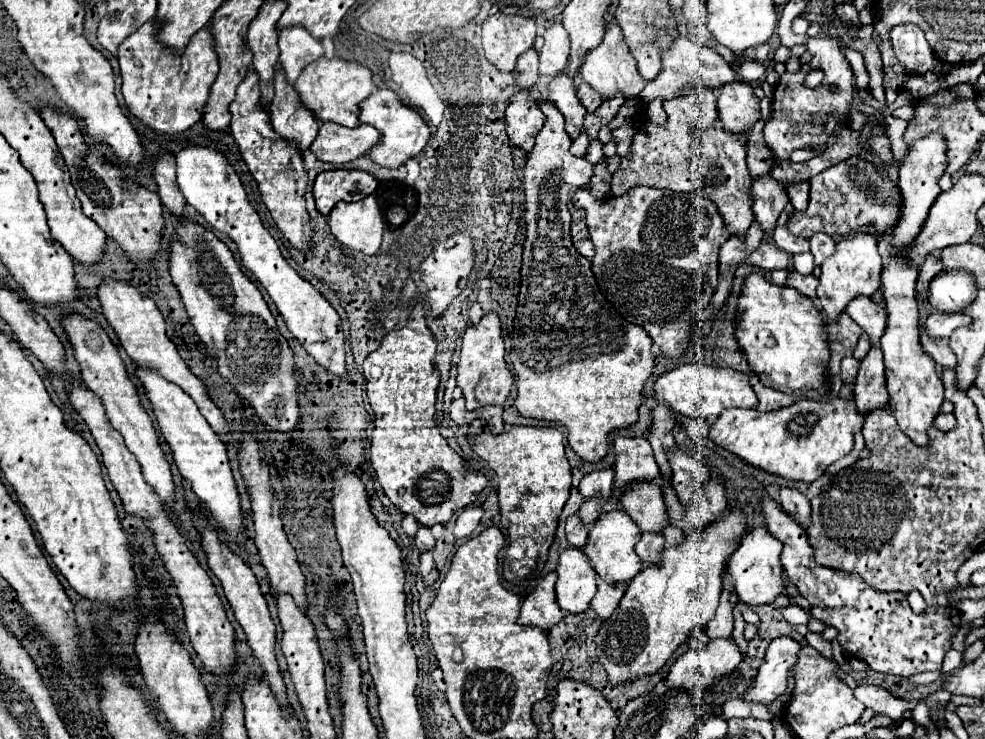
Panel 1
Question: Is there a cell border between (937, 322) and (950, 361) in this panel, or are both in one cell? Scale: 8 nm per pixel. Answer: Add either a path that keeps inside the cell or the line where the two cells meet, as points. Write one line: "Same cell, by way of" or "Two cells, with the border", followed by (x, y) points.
Two cells, with the border (922, 331), (926, 332), (927, 336), (931, 340), (940, 340), (944, 337), (949, 338)

